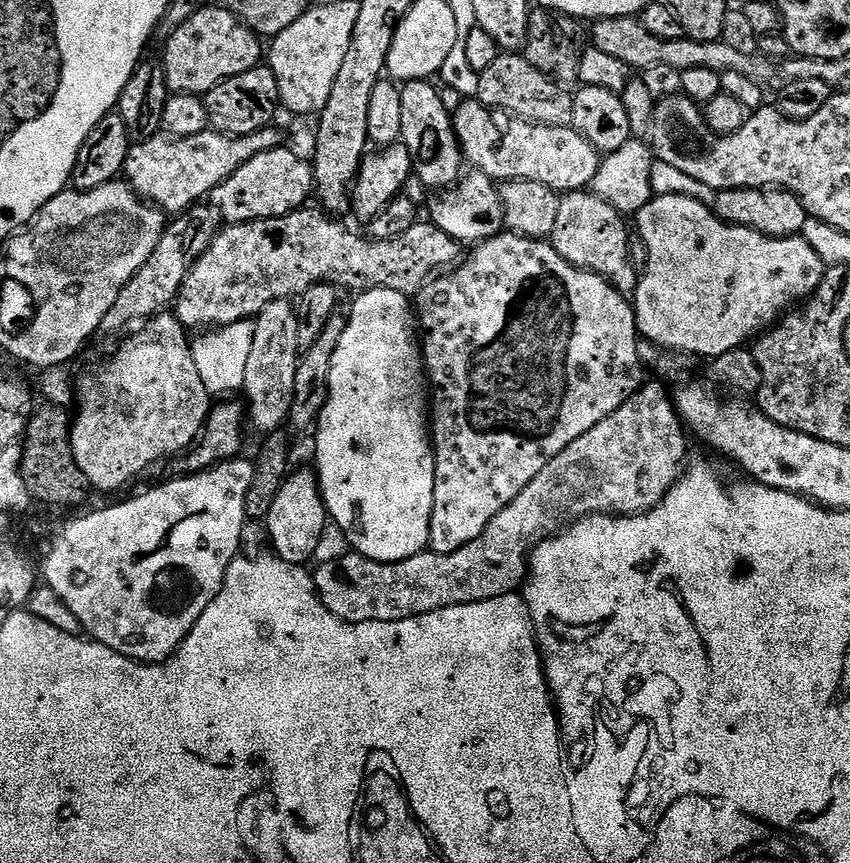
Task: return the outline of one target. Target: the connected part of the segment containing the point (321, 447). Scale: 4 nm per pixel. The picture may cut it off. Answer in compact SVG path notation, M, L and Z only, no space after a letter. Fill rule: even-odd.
M375 288L369 292L359 293L352 304L352 313L347 313L344 333L338 338L338 350L334 350L334 358L330 362L330 378L328 379L328 401L320 412L315 425L316 432L316 464L314 471L320 477L320 493L328 511L331 523L340 527L340 532L349 540L351 551L374 562L382 562L393 566L403 565L410 558L425 551L430 544L430 518L434 510L434 478L436 477L436 454L432 447L430 435L430 396L426 391L426 369L422 359L422 348L418 343L418 324L414 319L414 308L409 297L398 290Z

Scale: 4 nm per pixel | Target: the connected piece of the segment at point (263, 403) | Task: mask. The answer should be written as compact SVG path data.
M276 300L261 310L254 323L254 346L250 346L250 358L246 358L246 366L242 369L242 396L246 401L246 416L251 427L253 424L260 434L271 434L285 427L294 402L294 374L302 355L302 350L298 346L298 322L293 305L289 301Z

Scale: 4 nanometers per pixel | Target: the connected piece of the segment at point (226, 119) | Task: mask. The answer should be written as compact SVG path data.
M257 66L246 70L246 74L234 74L234 78L218 82L218 86L204 93L202 99L209 125L227 136L245 136L269 127L276 110L281 107L278 81L269 66Z

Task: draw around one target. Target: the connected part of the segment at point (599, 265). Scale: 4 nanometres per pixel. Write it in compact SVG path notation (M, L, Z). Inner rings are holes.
M590 190L583 192L565 192L560 196L558 218L554 221L554 230L550 243L566 262L576 268L598 274L610 286L614 286L622 295L631 297L638 288L638 272L631 268L627 250L630 228L624 225L625 217L620 211Z

